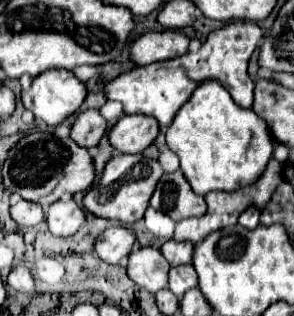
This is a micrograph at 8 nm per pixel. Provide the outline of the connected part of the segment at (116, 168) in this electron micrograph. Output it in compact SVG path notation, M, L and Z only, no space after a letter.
M114 154L106 164L102 178L86 192L84 208L100 218L132 224L144 216L144 210L148 208L150 196L160 176L162 176L162 166L158 164L158 160L152 160L144 154Z

